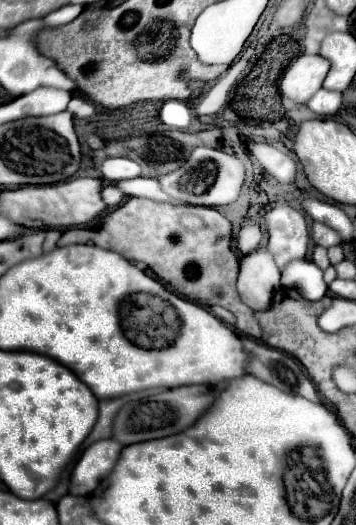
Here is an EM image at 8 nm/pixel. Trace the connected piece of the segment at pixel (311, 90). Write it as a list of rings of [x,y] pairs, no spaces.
[[[299,56],[283,74],[279,88],[283,96],[291,98],[297,104],[305,104],[325,80],[325,72],[329,72],[329,60],[323,56]]]

